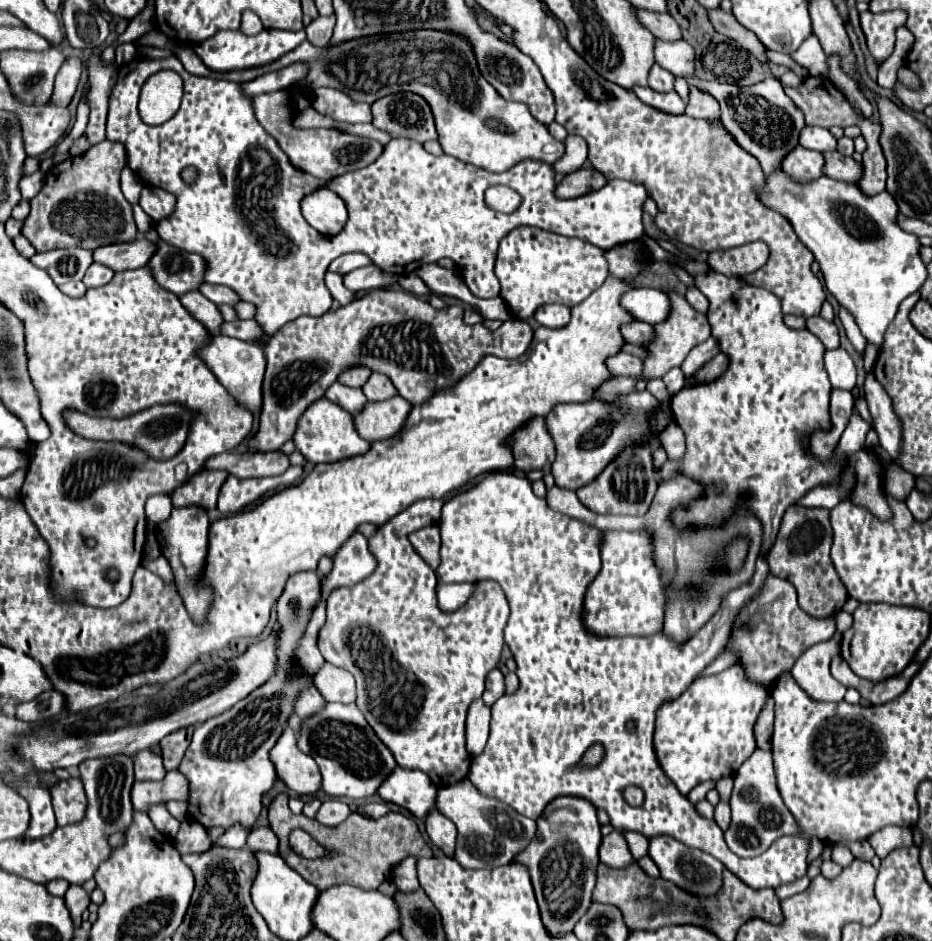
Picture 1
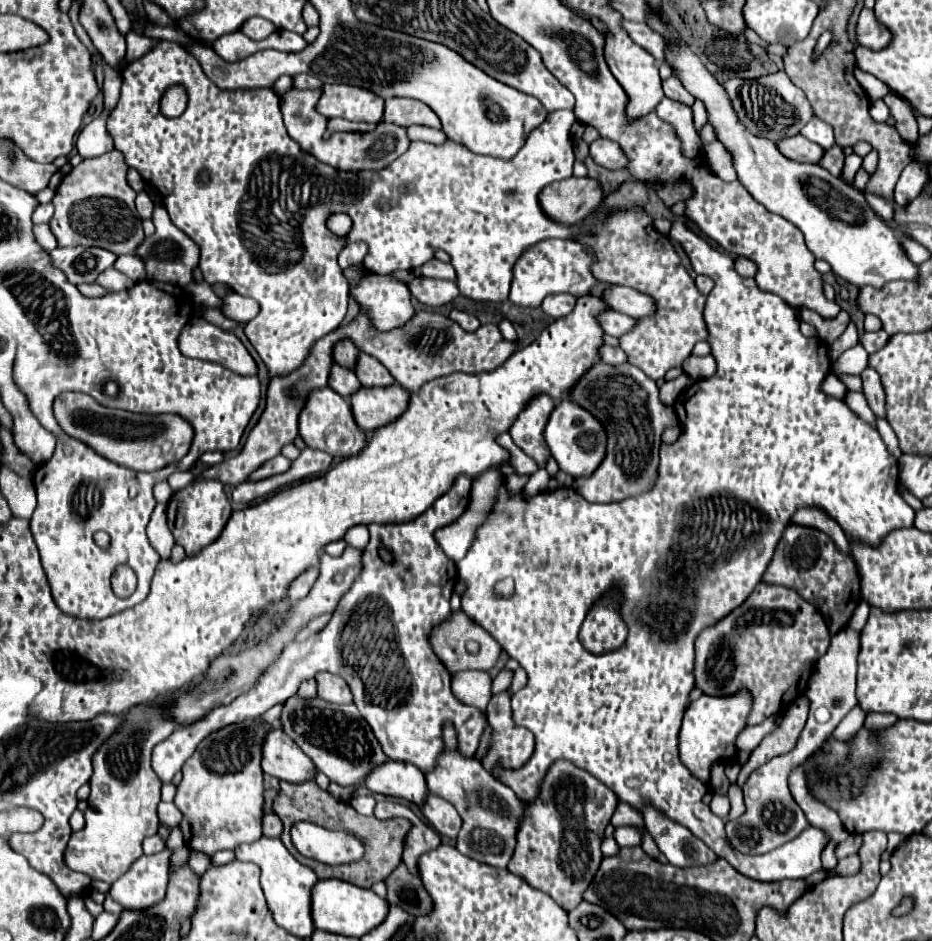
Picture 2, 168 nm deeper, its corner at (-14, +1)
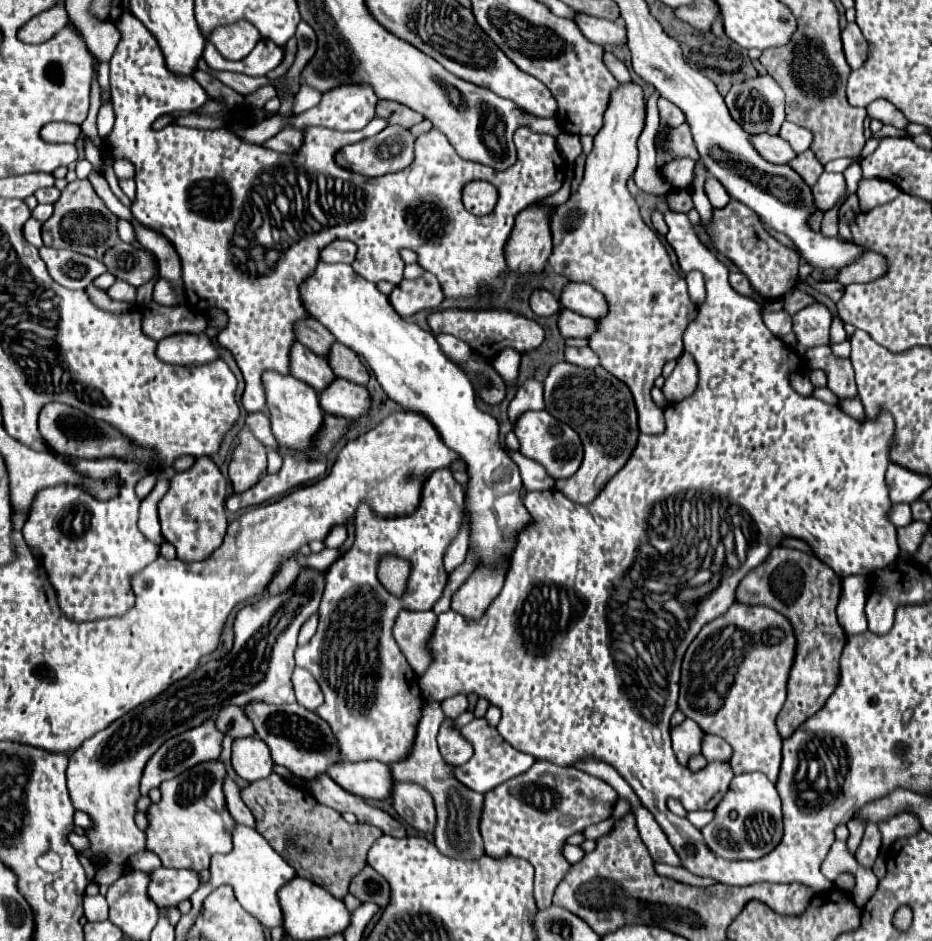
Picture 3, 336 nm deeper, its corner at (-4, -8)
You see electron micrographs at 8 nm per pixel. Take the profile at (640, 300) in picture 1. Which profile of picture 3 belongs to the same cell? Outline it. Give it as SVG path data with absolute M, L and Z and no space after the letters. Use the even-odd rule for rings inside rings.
M569 282L563 288L561 304L577 314L583 314L583 316L589 316L595 320L605 318L609 312L609 304L607 304L605 296L583 282Z

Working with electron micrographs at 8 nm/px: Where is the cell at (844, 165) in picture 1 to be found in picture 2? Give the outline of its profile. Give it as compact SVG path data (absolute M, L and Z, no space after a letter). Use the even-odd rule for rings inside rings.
M835 145L835 147L827 149L823 153L823 159L819 159L819 165L823 169L827 169L831 175L839 177L841 175L841 167L843 167L843 151L841 151L841 147Z

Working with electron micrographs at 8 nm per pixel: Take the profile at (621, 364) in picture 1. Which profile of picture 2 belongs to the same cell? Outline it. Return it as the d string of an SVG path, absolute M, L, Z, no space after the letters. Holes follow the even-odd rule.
M605 345L605 347L599 347L601 349L601 361L603 363L609 363L609 365L621 365L621 363L625 363L627 359L625 359L625 353L623 351L619 351L619 347L609 347L609 345Z

